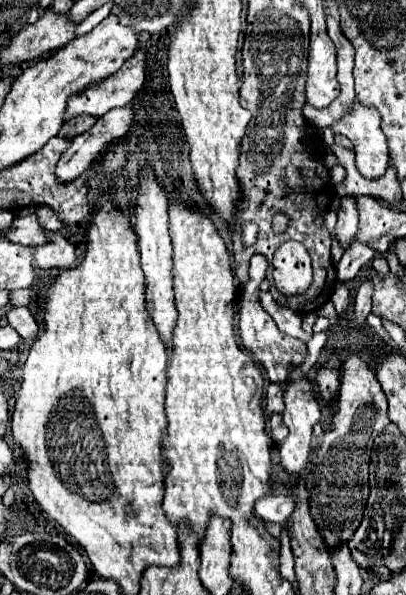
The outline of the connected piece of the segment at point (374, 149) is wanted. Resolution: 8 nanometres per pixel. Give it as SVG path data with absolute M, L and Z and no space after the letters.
M355 101L355 107L341 121L331 125L333 133L349 137L355 145L357 169L365 179L381 179L389 167L389 149L379 129L379 113Z

